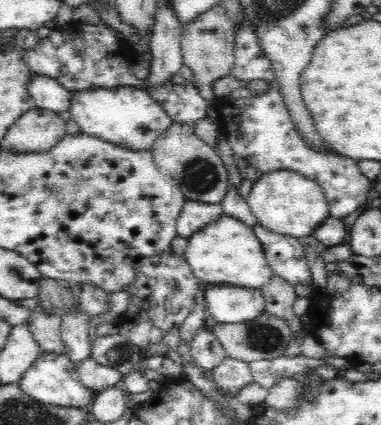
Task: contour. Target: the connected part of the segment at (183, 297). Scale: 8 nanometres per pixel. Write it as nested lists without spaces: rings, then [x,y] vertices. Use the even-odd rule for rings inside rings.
[[[171,248],[161,251],[161,254],[139,258],[133,269],[135,269],[135,278],[121,288],[131,297],[127,312],[124,314],[129,318],[127,322],[135,330],[139,330],[139,334],[155,334],[155,336],[129,336],[129,330],[125,332],[123,324],[121,324],[121,330],[118,330],[118,334],[123,335],[131,341],[131,344],[143,350],[149,344],[159,344],[163,338],[161,334],[167,334],[172,328],[179,329],[197,304],[196,294],[201,288],[202,282],[192,271],[184,254],[174,253]],[[143,318],[151,318],[153,322],[135,322],[135,320],[143,320]]]

